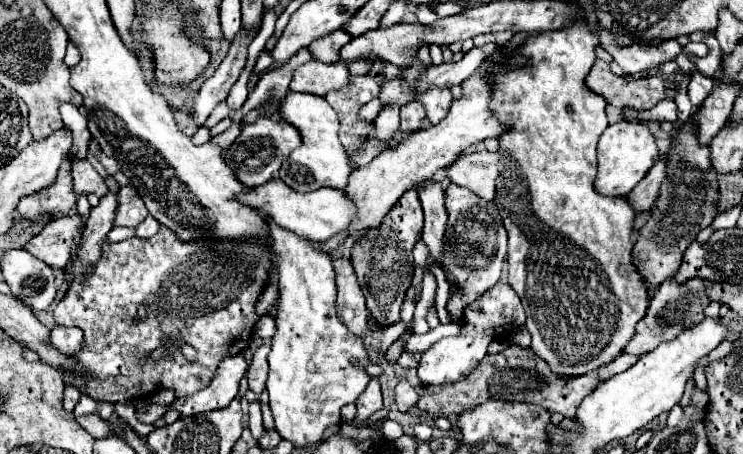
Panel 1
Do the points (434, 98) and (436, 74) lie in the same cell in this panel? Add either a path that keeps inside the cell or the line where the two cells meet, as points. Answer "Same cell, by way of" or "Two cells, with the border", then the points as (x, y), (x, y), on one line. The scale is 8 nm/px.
Two cells, with the border (415, 87), (419, 88), (420, 90), (425, 90), (428, 89), (428, 86), (437, 85), (437, 87), (440, 88), (450, 89)

